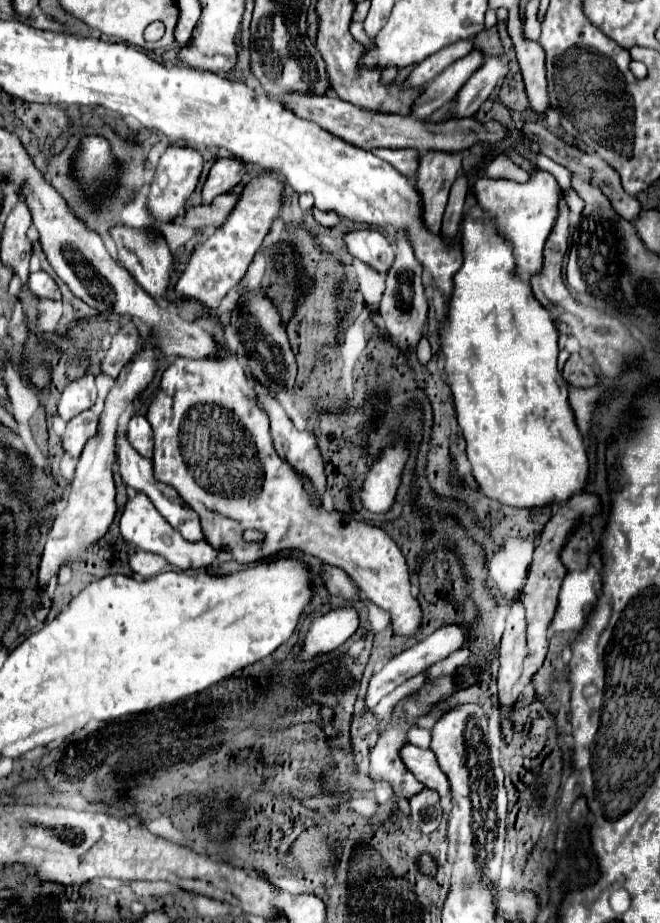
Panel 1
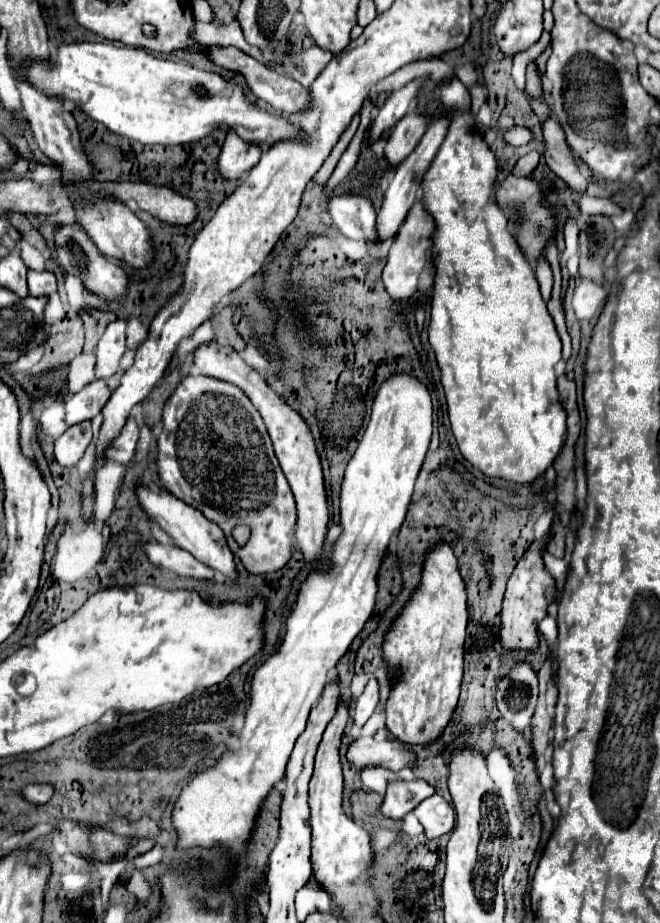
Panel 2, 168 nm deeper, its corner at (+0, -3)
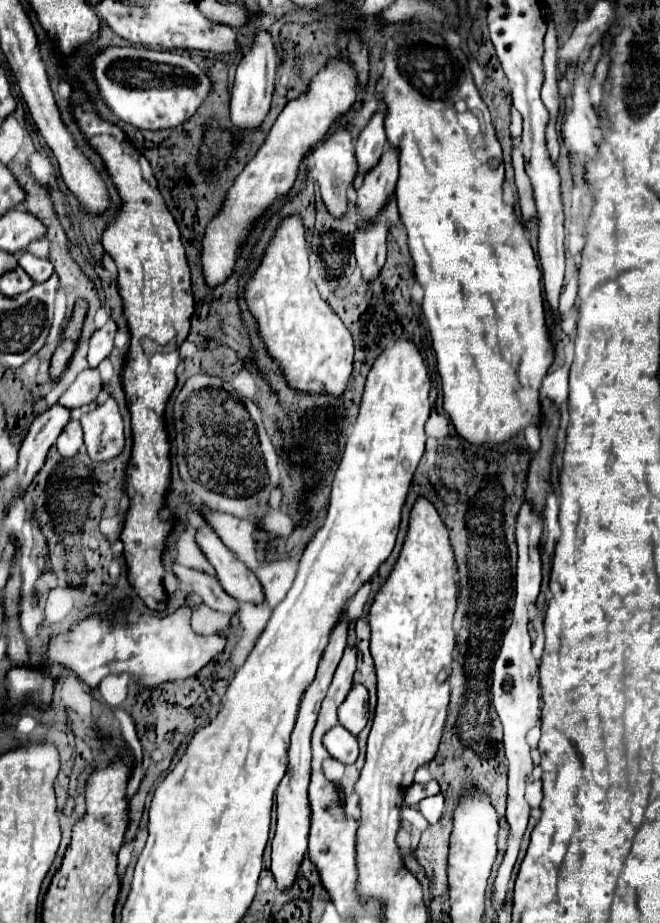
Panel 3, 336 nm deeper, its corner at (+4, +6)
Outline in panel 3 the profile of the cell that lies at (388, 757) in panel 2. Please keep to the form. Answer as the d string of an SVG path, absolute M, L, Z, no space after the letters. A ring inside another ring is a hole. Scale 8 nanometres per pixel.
M336 726L334 730L326 732L324 736L324 746L330 752L332 758L344 764L354 764L358 758L358 740L354 734L346 732L344 726Z

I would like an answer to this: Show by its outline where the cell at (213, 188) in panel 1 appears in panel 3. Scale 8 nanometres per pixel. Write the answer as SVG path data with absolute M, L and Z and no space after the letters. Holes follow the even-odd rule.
M260 32L256 36L256 44L252 46L252 50L248 50L242 56L242 62L238 64L238 70L236 70L236 82L234 82L234 90L232 90L232 98L230 98L230 120L236 128L252 132L262 126L262 122L270 110L276 66L278 66L278 62L276 62L276 52L274 52L270 34Z

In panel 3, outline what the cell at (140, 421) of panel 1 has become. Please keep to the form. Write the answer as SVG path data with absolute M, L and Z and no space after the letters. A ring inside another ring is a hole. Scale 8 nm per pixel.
M114 398L84 414L80 422L84 428L84 444L94 462L112 460L124 450L124 420Z

